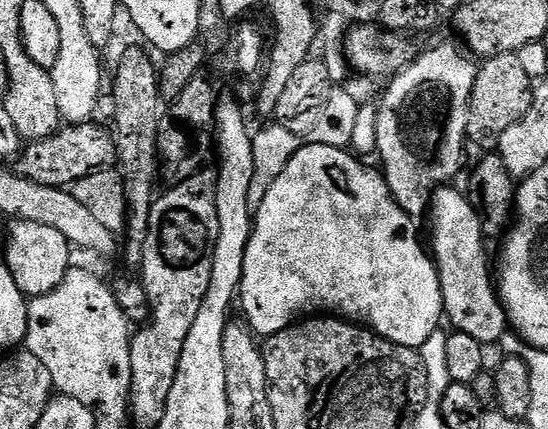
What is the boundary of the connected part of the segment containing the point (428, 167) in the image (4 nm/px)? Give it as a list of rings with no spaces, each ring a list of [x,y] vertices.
[[[433,46],[426,54],[418,53],[401,73],[393,75],[386,85],[390,86],[385,86],[380,95],[376,157],[381,158],[380,169],[391,196],[414,220],[420,219],[420,214],[424,215],[430,209],[433,194],[452,183],[452,178],[460,172],[465,162],[465,142],[470,141],[469,105],[479,69],[478,63],[469,58],[464,58],[453,46]]]

